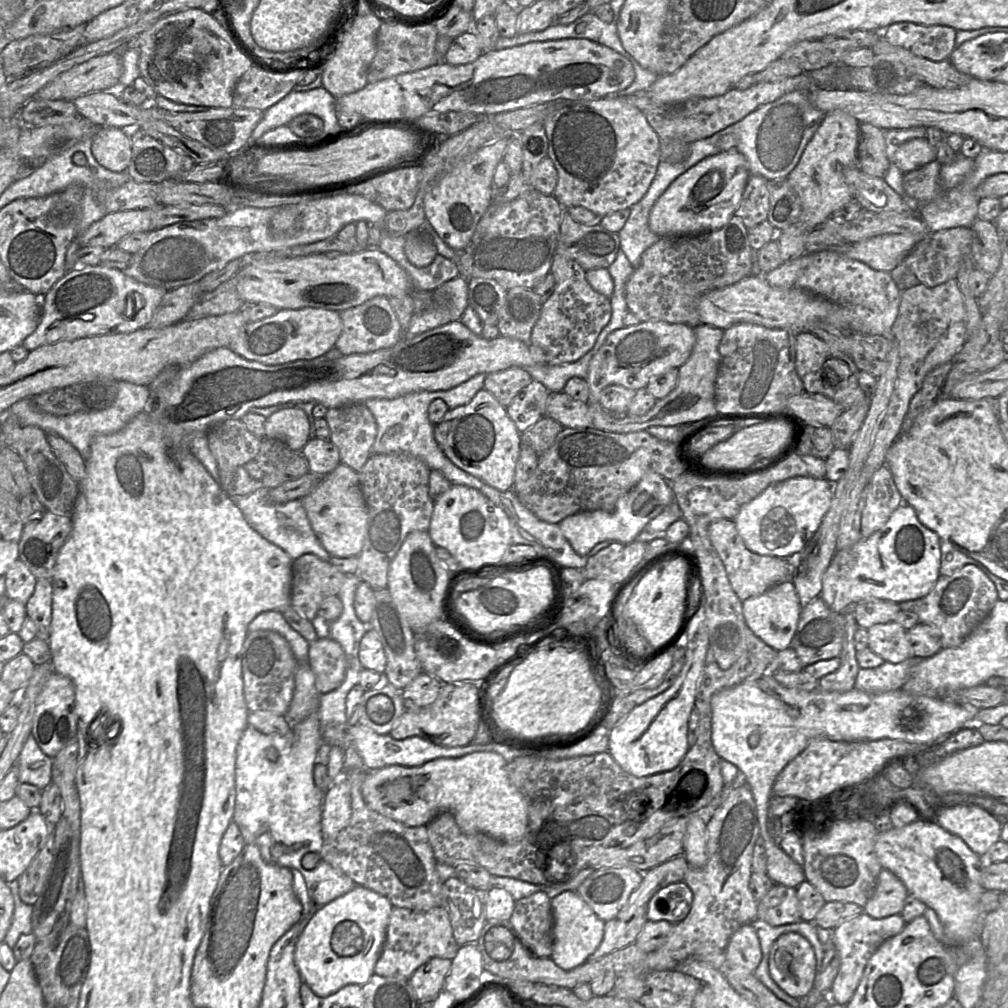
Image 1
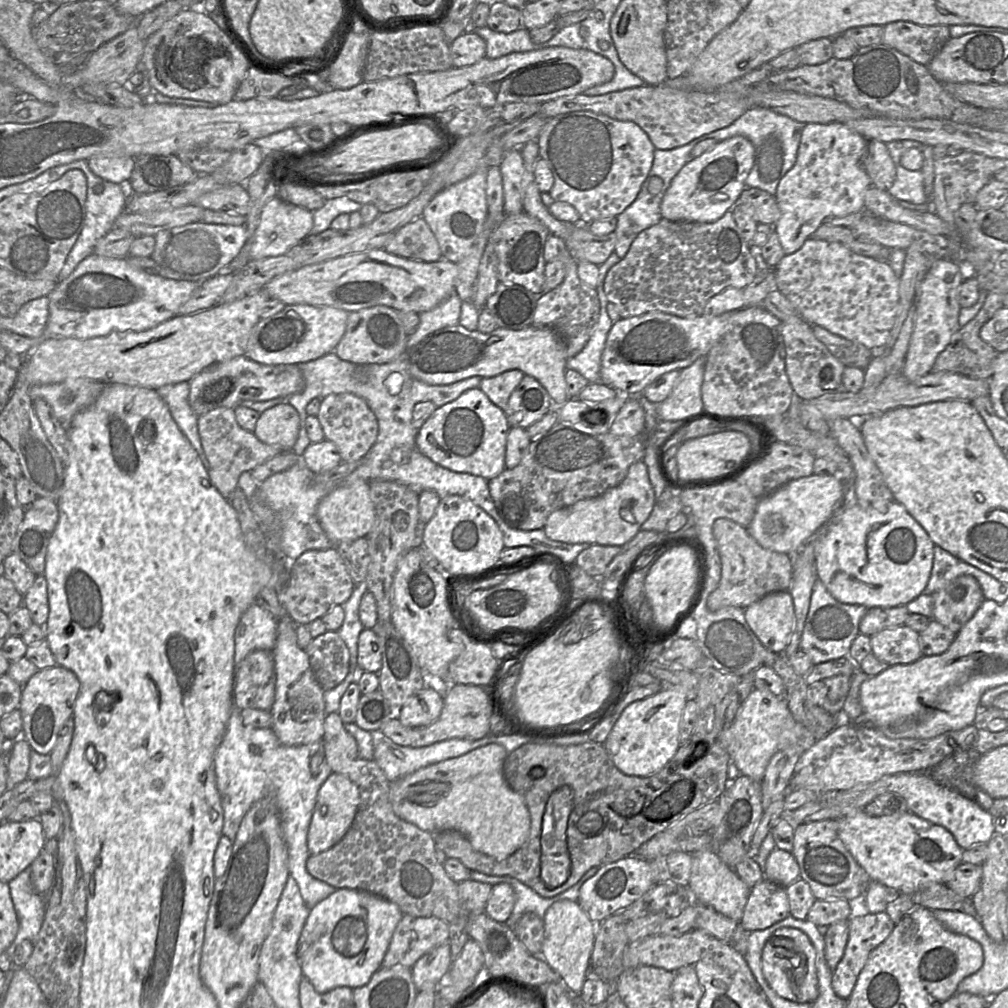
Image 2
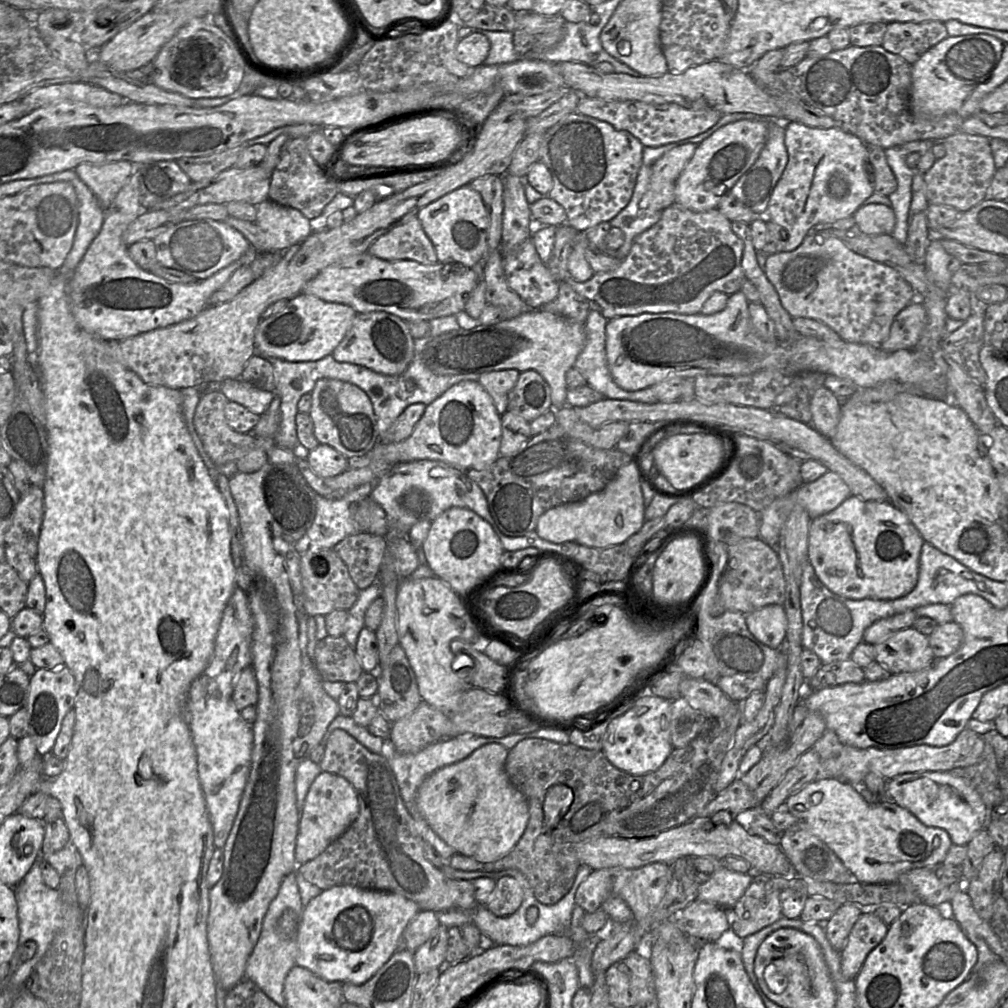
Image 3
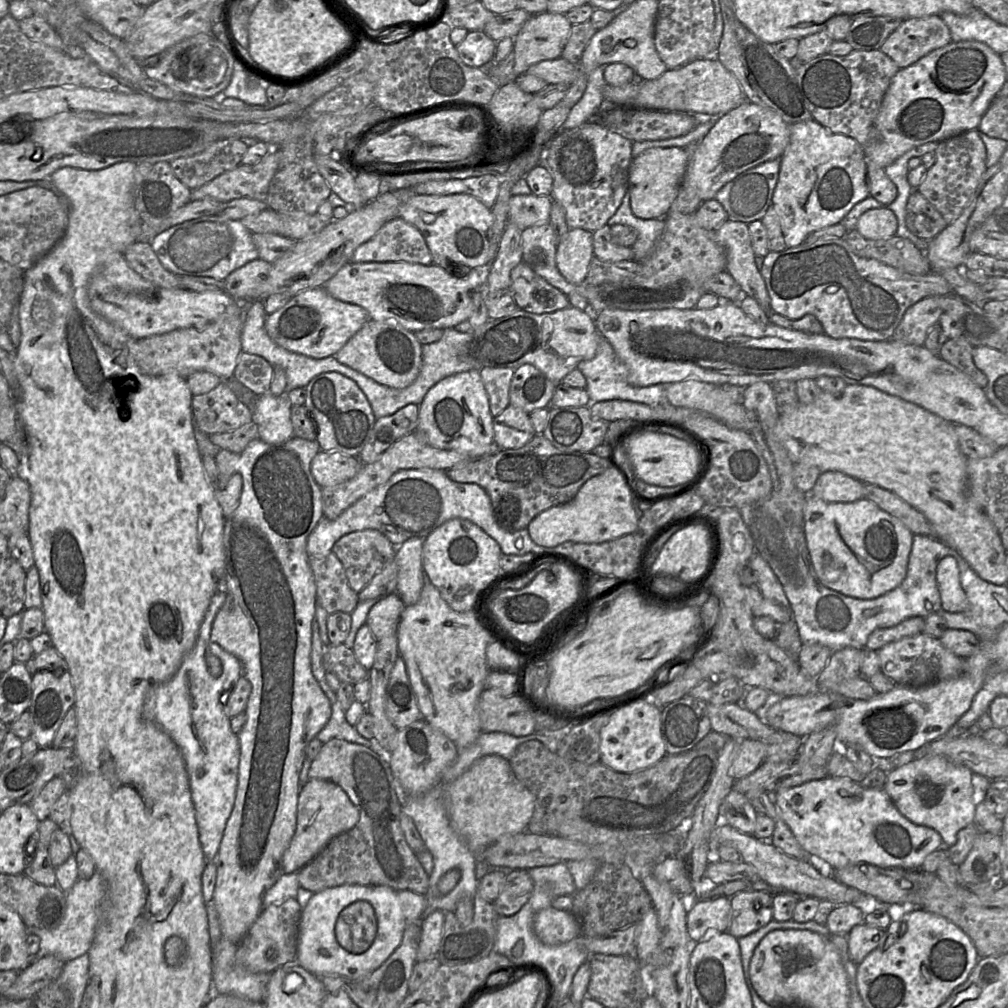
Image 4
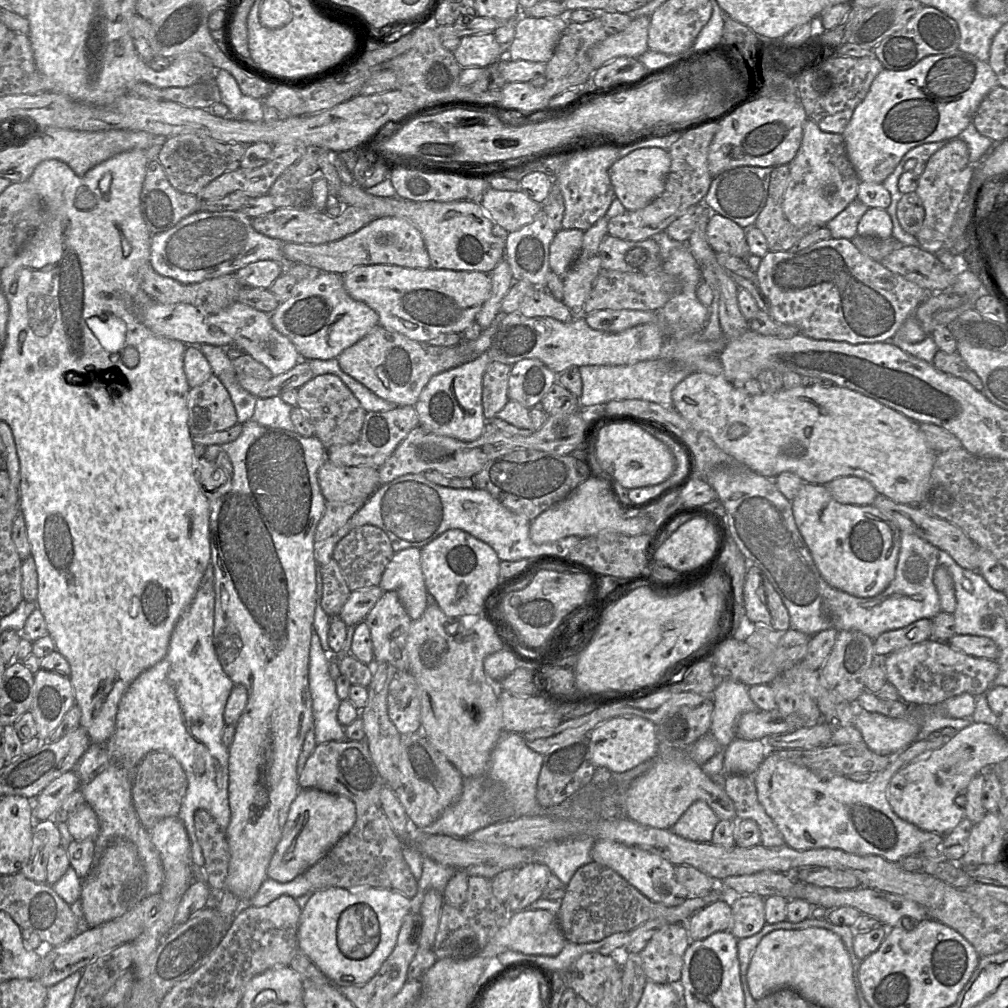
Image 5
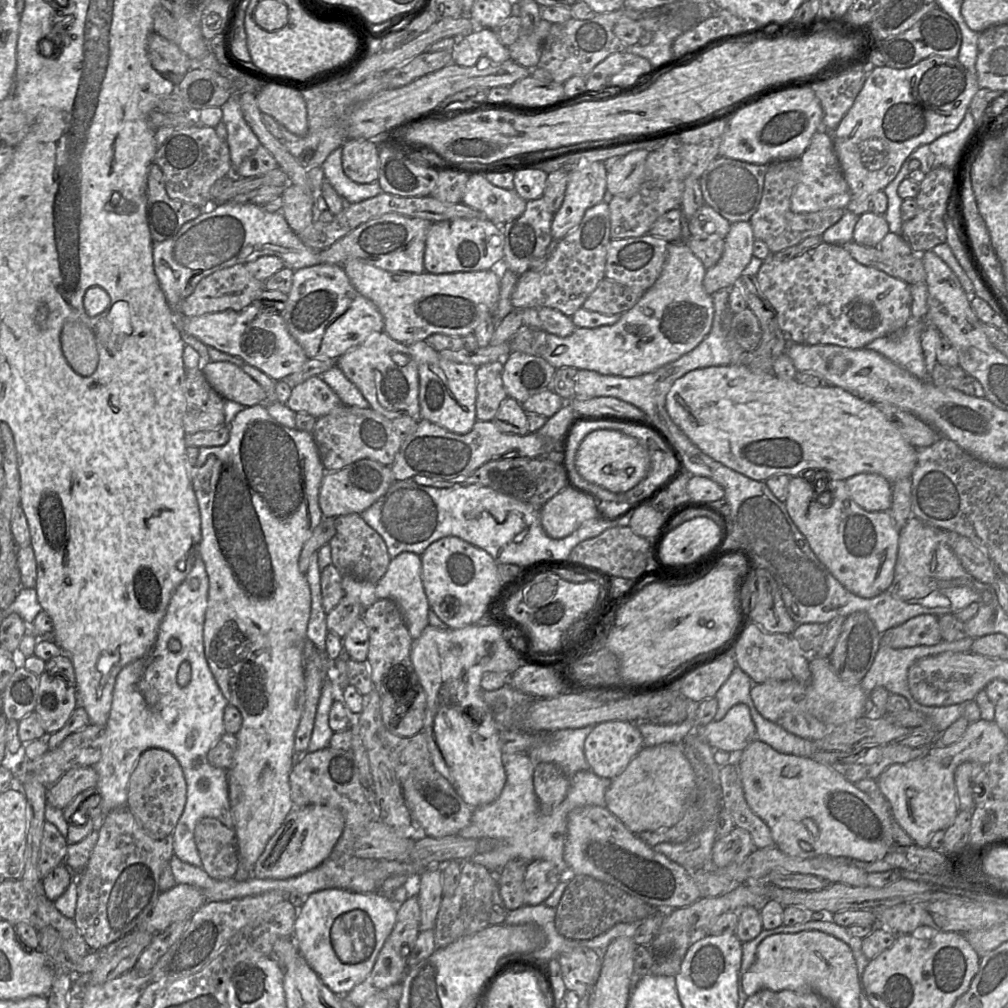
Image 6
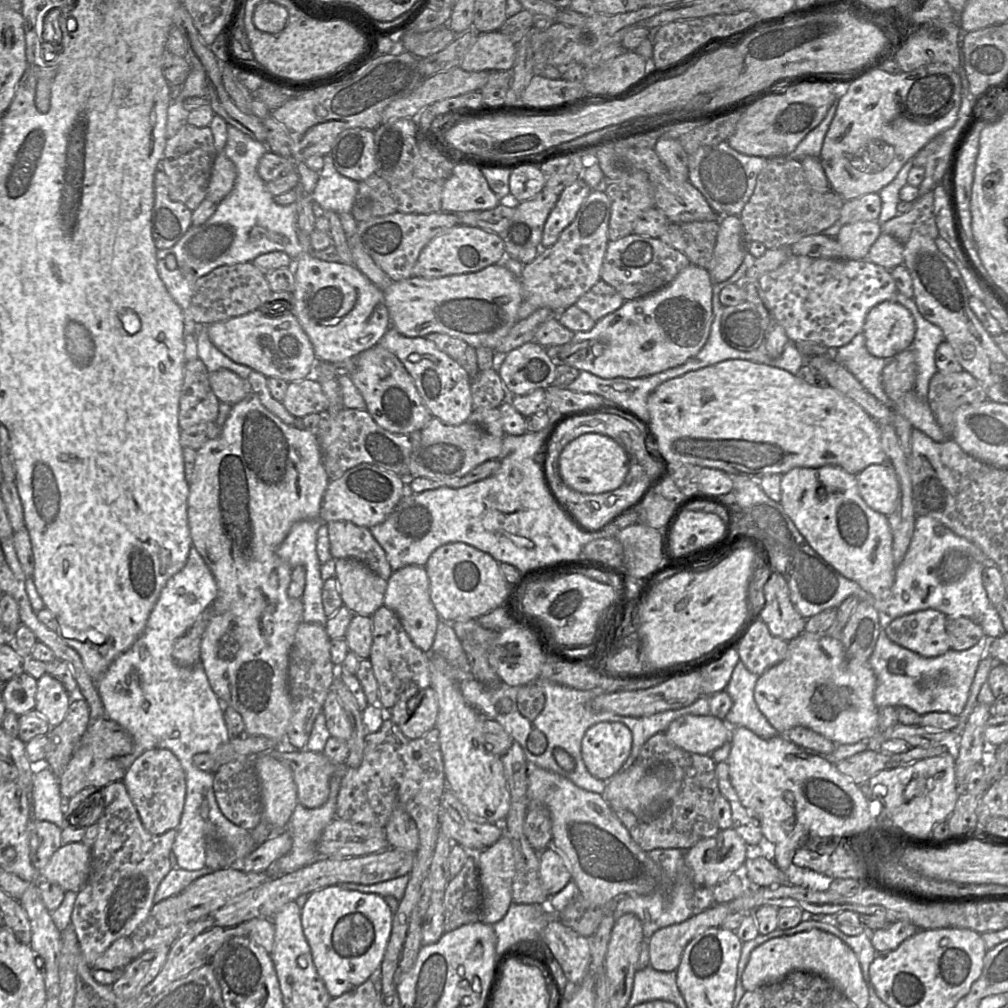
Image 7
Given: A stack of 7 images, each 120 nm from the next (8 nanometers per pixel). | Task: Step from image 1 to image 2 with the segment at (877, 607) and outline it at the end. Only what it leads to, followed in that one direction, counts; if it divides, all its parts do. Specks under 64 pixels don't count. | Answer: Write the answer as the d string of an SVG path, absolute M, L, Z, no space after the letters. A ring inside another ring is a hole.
M905 605L888 608L868 608L859 623L859 631L864 635L872 636L885 628L904 625L909 613Z

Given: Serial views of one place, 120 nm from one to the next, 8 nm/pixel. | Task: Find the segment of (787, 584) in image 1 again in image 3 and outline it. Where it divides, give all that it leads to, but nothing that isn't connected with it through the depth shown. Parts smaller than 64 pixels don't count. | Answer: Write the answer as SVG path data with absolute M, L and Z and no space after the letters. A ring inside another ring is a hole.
M770 604L746 615L749 631L763 644L780 650L785 640L787 617L783 605Z

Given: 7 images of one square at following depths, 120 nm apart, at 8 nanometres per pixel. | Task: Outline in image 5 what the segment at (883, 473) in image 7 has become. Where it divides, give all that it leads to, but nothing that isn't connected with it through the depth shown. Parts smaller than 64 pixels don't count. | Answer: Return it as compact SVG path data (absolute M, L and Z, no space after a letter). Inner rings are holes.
M856 476L839 477L823 485L826 485L832 497L842 504L872 505L878 495L868 480Z

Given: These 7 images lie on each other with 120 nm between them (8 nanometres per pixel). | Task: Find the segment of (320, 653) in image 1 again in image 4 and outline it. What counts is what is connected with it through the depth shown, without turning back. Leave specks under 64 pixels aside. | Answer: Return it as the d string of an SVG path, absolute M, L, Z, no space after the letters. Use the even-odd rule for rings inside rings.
M344 643L327 647L322 661L325 672L334 674L340 682L354 686L368 678L369 671L361 666L352 649L347 648Z

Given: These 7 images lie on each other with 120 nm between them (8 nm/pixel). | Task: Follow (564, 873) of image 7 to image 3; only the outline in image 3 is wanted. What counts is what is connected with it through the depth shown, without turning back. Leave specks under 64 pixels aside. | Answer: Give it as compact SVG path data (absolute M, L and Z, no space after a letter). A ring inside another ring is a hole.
M510 876L502 877L496 882L486 908L498 917L515 913L523 901L523 890L518 881Z

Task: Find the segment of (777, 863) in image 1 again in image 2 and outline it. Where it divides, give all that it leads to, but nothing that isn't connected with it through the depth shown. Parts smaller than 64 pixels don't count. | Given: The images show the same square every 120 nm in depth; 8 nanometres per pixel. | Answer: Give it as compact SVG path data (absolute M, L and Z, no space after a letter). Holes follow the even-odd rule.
M774 848L766 859L765 878L787 887L800 878L799 865L791 852Z

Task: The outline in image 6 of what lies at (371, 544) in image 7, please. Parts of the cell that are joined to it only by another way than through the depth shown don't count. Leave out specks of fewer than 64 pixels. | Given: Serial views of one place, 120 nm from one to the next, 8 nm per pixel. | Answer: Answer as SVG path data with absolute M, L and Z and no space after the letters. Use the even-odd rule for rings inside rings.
M347 514L334 518L336 532L328 542L332 564L342 575L348 575L373 584L383 577L390 557L382 537L362 519L360 514Z

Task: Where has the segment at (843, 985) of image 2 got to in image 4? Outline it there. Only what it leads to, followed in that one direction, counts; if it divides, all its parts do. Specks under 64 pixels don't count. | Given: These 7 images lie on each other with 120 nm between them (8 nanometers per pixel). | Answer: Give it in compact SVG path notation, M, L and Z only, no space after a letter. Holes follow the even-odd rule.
M861 922L847 934L848 955L858 965L881 942L884 930Z

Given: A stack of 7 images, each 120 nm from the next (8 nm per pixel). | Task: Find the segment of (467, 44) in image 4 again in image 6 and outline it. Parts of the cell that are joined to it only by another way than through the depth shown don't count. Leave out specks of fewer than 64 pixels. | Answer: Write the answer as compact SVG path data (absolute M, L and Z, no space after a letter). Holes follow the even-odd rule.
M475 27L472 31L458 38L453 47L453 62L460 66L475 66L481 58L488 59L490 64L498 64L511 59L509 48L500 41L494 30Z

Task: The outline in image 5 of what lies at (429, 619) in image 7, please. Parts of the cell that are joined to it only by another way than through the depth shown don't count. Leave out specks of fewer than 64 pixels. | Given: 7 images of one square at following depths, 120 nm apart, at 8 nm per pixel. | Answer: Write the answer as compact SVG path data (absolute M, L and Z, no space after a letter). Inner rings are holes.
M412 547L396 552L382 574L379 587L384 592L395 592L410 619L419 619L428 605L420 549Z

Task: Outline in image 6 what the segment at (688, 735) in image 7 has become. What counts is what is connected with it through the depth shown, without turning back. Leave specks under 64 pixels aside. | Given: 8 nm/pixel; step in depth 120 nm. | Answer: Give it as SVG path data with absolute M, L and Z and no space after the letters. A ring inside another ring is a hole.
M734 705L720 721L697 727L697 733L714 749L738 754L752 740L756 732L749 708Z

